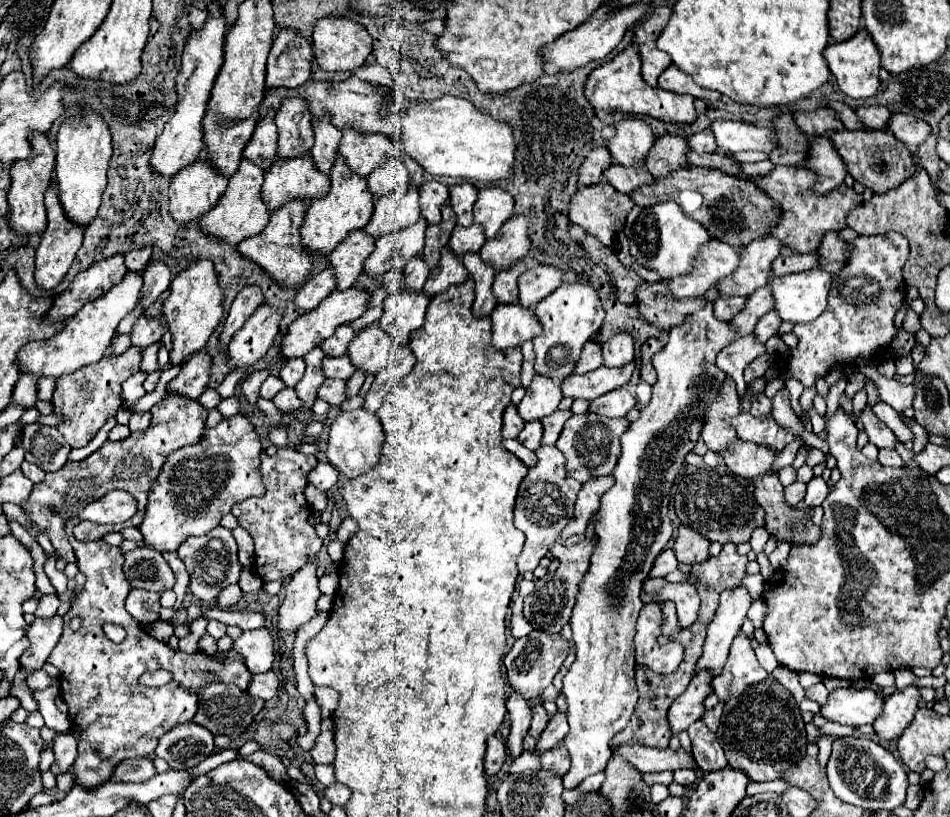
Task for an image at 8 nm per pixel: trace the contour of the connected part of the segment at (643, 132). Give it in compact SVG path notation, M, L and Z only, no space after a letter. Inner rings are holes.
M623 118L613 124L615 136L607 140L607 150L617 164L631 166L635 160L643 160L655 142L653 130L639 118Z

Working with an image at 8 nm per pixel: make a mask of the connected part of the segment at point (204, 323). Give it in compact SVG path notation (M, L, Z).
M199 260L199 264L189 264L185 272L181 272L171 282L171 296L163 302L163 316L167 320L169 332L173 336L173 346L169 350L169 364L179 366L187 362L195 352L203 350L209 336L223 316L221 308L223 292L219 292L219 282L215 280L215 270L209 260Z

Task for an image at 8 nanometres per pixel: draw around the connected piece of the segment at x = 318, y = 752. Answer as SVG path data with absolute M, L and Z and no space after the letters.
M331 718L321 720L321 734L317 738L315 748L311 750L311 756L313 756L315 764L333 764L333 760L335 760L333 736L335 736L335 728L333 728Z

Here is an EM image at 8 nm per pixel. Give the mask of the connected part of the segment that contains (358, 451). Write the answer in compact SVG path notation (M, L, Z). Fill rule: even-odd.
M365 408L353 410L353 412L341 412L337 420L331 424L329 440L327 440L327 460L333 468L337 468L341 474L345 474L349 480L369 472L377 460L379 452L383 448L383 432L381 432L379 418Z

